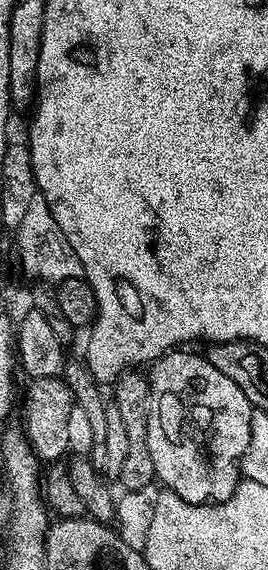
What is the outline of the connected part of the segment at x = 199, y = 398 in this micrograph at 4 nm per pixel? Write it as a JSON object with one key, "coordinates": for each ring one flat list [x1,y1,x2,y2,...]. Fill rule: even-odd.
{"coordinates":[[172,350,150,365,151,409,147,419,149,458,153,458,155,479,166,491,185,498,190,504,219,503,228,500,239,484,239,461,251,444,251,413,249,398,233,382,216,370,206,355,191,350]]}

